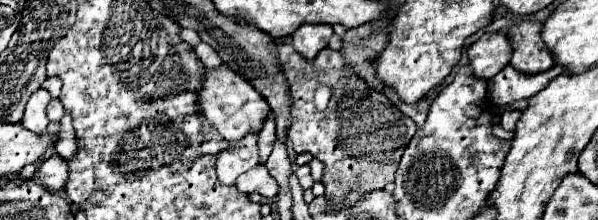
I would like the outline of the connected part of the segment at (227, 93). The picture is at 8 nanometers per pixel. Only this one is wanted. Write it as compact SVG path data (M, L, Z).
M221 65L219 69L207 69L203 89L199 91L199 109L205 119L229 141L229 145L241 141L249 133L259 133L271 113L269 103L243 77L227 69L227 65Z

